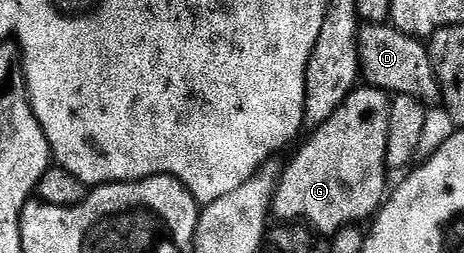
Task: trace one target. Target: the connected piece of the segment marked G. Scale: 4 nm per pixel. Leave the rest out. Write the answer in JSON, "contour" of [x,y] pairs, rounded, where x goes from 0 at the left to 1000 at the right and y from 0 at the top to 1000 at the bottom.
{"contour":[[[761,352],[703,486],[670,514],[664,561],[631,613],[629,640],[610,656],[586,779],[584,854],[603,881],[653,881],[681,929],[733,921],[774,874],[808,862],[838,743],[832,565],[843,419],[845,383],[819,352]]]}

